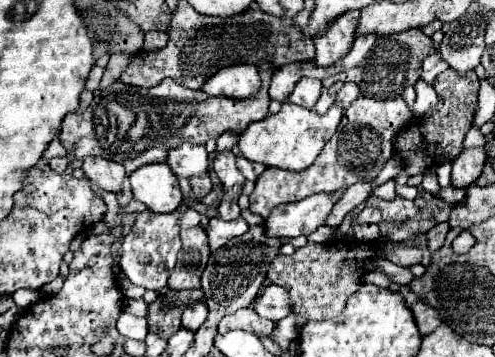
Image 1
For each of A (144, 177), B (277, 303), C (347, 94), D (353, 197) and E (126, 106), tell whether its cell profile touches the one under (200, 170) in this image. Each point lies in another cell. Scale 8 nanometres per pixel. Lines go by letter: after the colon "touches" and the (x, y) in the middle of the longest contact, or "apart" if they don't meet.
A: touches (171, 170)
B: apart
C: apart
D: apart
E: touches (180, 145)

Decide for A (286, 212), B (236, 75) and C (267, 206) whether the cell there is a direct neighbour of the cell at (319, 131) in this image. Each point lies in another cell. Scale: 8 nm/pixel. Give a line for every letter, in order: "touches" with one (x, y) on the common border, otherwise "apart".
A: apart
B: apart
C: touches (318, 153)

